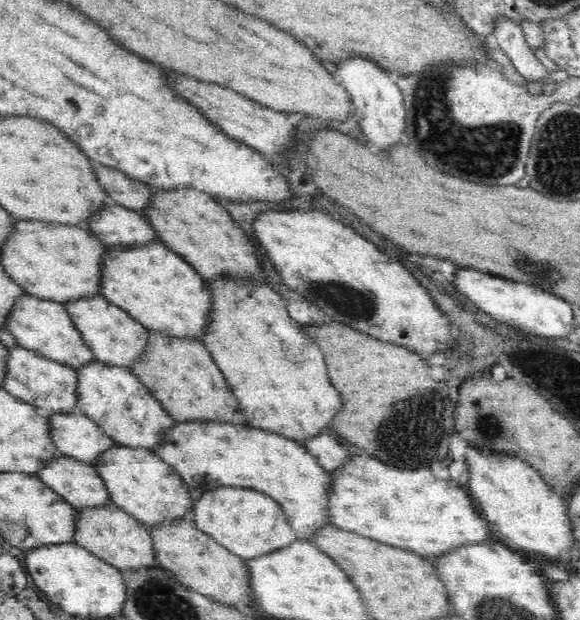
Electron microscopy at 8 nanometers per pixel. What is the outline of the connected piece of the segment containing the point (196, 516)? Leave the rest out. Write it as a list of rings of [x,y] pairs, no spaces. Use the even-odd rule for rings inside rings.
[[[222,486],[204,492],[196,501],[190,518],[199,530],[246,561],[284,549],[298,540],[281,506],[265,493],[253,488]]]

